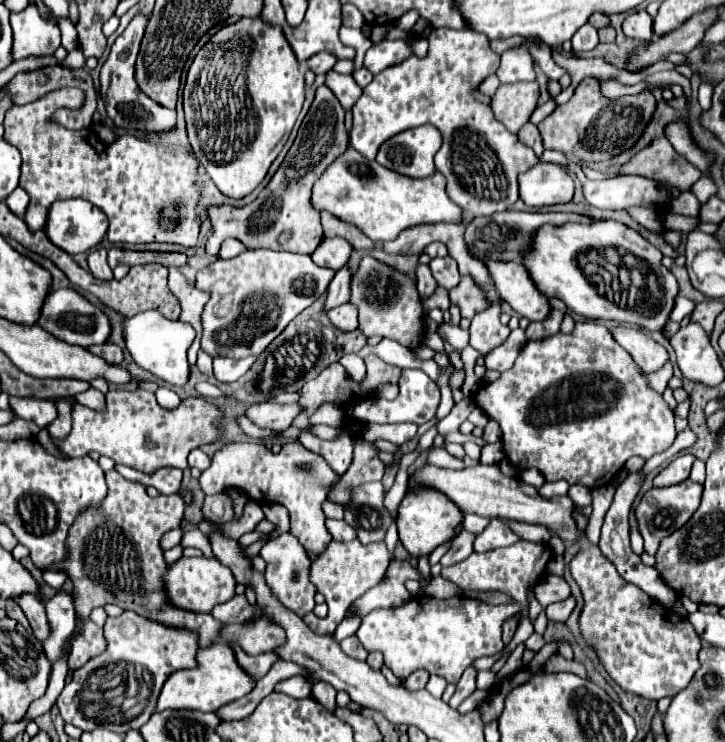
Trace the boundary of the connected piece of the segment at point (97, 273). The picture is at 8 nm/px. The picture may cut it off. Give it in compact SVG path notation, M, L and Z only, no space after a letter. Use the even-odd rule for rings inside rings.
M99 247L99 249L93 249L89 253L89 271L93 273L93 277L97 277L101 281L111 281L113 279L113 271L107 265L107 249Z

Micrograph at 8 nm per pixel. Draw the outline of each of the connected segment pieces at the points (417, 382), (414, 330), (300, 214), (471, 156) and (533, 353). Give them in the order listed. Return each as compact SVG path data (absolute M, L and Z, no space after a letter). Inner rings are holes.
M403 369L399 379L399 397L395 399L397 417L403 421L383 421L383 423L427 423L435 417L439 405L437 385L417 369Z
M367 255L367 257L361 259L357 271L351 277L351 297L349 297L349 301L359 311L359 331L365 337L379 335L379 337L385 337L385 339L393 339L393 341L405 345L407 349L417 349L423 343L423 339L425 339L425 313L423 313L421 297L417 293L417 281L415 281L413 275L401 273L395 267L389 267L389 265L385 265L385 263Z
M317 87L315 101L305 115L301 129L295 137L293 147L289 149L285 161L269 181L269 185L259 193L259 197L245 207L211 207L209 217L213 223L213 235L207 239L207 253L217 255L219 247L225 239L239 239L247 249L285 249L289 253L311 255L323 239L323 229L319 221L319 213L311 207L311 189L313 183L321 177L321 173L349 147L349 133L343 123L345 111L337 97L329 91L329 87ZM281 231L293 231L291 243L279 245L277 237Z
M433 29L427 57L407 57L401 65L375 75L363 89L363 95L353 105L351 147L374 161L385 139L431 123L443 133L443 167L437 167L437 171L447 179L449 197L475 217L509 209L519 199L517 175L529 171L539 159L533 149L525 147L517 135L509 133L495 119L489 105L473 97L479 83L497 71L499 59L481 33L469 29Z
M583 321L583 323L575 323L575 329L569 333L569 335L563 335L563 333L555 333L553 337L547 337L547 339L539 339L539 341L527 341L525 347L521 349L515 365L501 373L501 377L493 383L483 383L475 395L475 403L479 409L483 409L489 417L497 419L499 425L501 425L501 441L503 441L503 451L505 451L505 457L509 459L509 463L519 469L519 471L525 471L525 469L537 469L541 471L541 475L545 477L545 481L559 481L559 479L565 479L569 485L583 485L587 489L597 489L597 487L603 487L603 485L609 485L617 473L623 469L625 461L633 455L637 457L643 457L645 461L665 449L669 449L677 437L677 431L675 431L675 423L673 423L673 411L669 409L669 405L665 403L663 395L657 393L655 389L651 389L651 385L647 383L643 371L635 365L633 357L611 337L609 329L603 327L603 323L595 323L595 321Z

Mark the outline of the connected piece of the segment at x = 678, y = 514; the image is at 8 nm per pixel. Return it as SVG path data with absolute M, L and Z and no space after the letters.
M687 479L687 481L677 483L673 487L653 487L653 489L649 489L641 497L641 501L637 505L637 511L635 511L635 517L637 517L639 533L645 539L645 551L649 555L655 555L657 553L659 543L661 543L661 539L665 535L669 537L671 533L675 533L677 529L681 529L681 525L685 525L691 519L691 515L699 507L701 493L703 493L703 485Z

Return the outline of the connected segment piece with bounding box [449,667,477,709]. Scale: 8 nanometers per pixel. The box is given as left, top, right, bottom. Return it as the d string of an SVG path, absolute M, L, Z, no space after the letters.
M473 667L465 669L461 681L457 683L457 691L455 691L455 695L451 697L451 701L449 701L449 705L451 705L453 709L457 709L457 707L475 691L475 677L477 677L477 671L475 671Z

